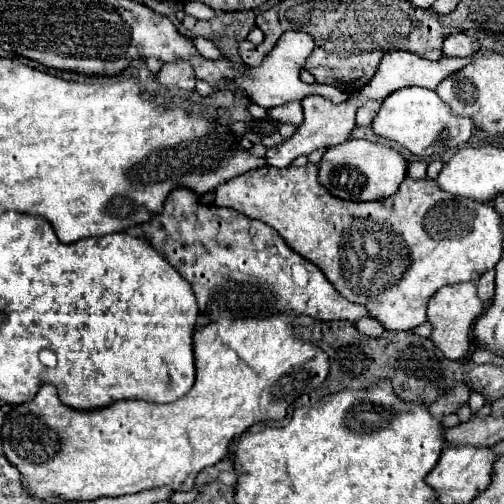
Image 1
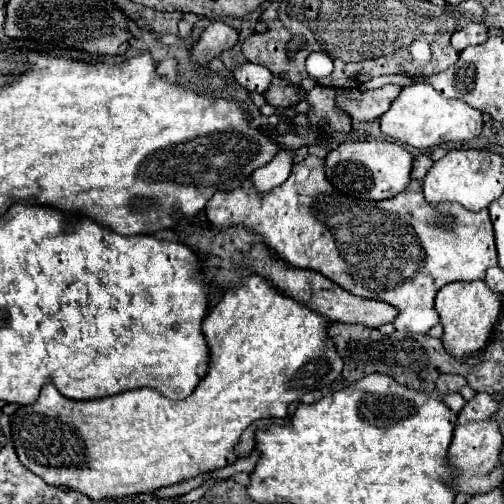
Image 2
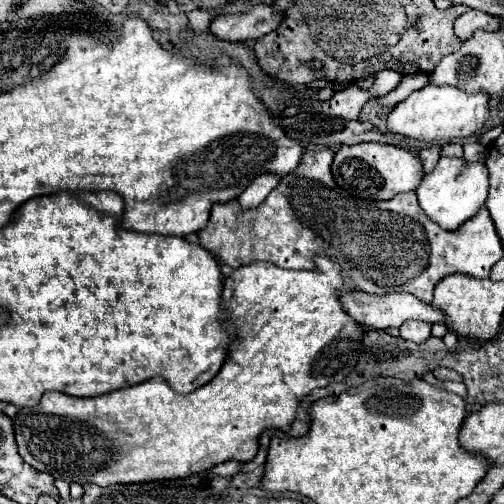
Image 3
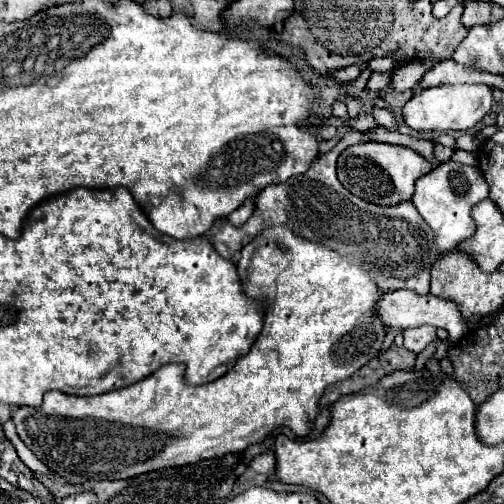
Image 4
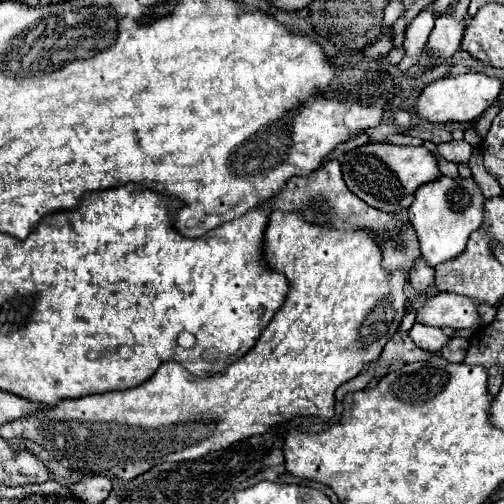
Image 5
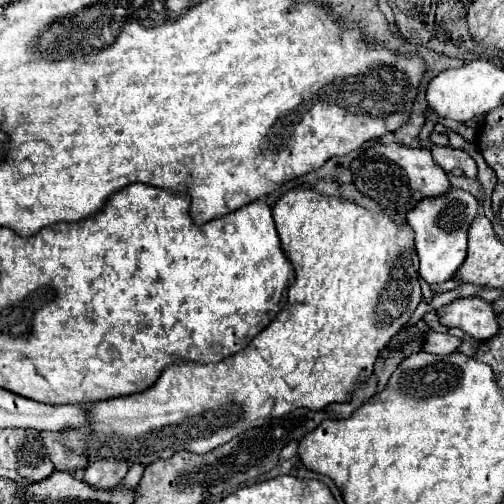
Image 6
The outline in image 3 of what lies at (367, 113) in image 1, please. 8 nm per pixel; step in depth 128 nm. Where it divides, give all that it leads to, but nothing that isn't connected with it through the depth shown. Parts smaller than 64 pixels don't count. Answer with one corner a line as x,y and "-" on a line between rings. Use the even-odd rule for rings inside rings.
410,74
410,76
404,76
402,82
398,84
398,88
392,90
388,96
380,96
378,102
380,102
380,106
392,108
398,102
402,102
408,94
420,90
424,84
428,84
428,74

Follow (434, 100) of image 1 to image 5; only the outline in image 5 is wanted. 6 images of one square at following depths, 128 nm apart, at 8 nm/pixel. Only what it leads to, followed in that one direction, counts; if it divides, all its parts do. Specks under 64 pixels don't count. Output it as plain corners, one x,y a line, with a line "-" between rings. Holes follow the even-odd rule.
466,72
458,76
446,76
428,84
416,100
416,114
420,120
434,122
434,124
448,124
448,122
472,122
478,118
500,94
502,82
478,72

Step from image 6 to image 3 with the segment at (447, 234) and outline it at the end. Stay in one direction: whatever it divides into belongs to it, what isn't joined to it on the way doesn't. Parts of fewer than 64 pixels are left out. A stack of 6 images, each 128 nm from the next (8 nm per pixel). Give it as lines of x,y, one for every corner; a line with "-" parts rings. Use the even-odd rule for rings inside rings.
442,156
436,164
436,168
426,174
416,190
418,202
422,210
438,222
444,230
456,230
460,224
464,224
470,216
474,216
480,206
484,206
488,198
488,168
484,162
464,162
462,158
446,158

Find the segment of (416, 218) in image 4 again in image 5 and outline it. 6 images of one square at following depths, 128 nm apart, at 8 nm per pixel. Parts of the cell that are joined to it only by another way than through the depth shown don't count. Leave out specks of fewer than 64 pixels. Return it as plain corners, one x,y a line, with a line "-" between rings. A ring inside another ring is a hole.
328,160
322,164
316,172
312,172
306,178
290,178
284,188
270,200
266,200
266,208
270,210
282,210
282,212
300,212
302,218
310,224
318,226
332,226
336,230
368,230
372,236
380,242
382,250
382,266
386,272
404,272
406,282
410,282
410,270
414,268
416,260
422,258
420,244
416,230
412,228
406,214
388,214
382,210
376,210
362,202
358,196
354,196
348,186
342,180
342,170
338,160

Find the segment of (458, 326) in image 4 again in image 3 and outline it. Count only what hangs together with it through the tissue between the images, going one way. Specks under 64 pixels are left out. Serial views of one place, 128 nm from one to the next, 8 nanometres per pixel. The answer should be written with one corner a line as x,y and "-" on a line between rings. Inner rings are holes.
344,292
340,296
342,308
344,312
356,320
360,326
368,326
368,328
376,328
376,330
386,330
390,326
400,328
406,320
422,320
422,322
430,322
430,324
444,324
444,314
440,310
436,310
432,304
424,304
420,300
416,300
416,296
408,296
408,294
386,294
386,296
376,296
376,294
366,294
366,292

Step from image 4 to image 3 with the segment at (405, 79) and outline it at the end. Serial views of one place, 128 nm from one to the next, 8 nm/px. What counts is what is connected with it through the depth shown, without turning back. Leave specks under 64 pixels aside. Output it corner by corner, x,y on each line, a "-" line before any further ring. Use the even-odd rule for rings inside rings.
386,70
382,74
378,72
374,76
374,86
370,88
370,92
372,92
372,96
384,96
384,94
392,92
400,80
402,80
402,76
398,72
392,72
392,70

